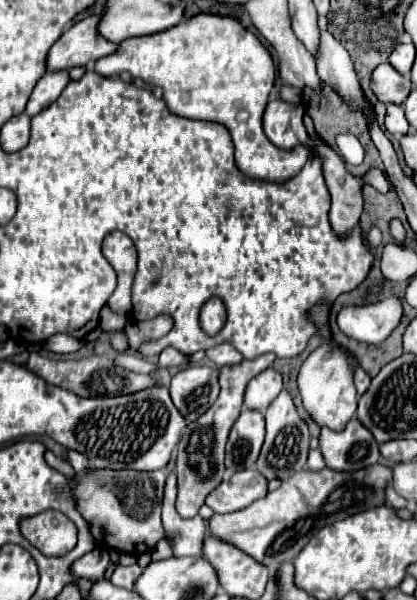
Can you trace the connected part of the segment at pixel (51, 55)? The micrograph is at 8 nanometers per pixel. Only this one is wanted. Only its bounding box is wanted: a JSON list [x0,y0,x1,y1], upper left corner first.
[46,17,118,71]

